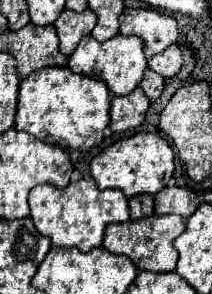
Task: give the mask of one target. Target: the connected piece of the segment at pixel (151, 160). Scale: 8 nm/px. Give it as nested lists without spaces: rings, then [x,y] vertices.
[[[137,132],[129,138],[123,138],[111,144],[99,156],[95,156],[91,160],[91,176],[95,178],[101,190],[117,188],[127,198],[137,194],[157,194],[161,188],[167,186],[167,182],[173,176],[173,170],[175,170],[173,158],[175,158],[175,152],[165,138],[161,138],[159,134]]]

